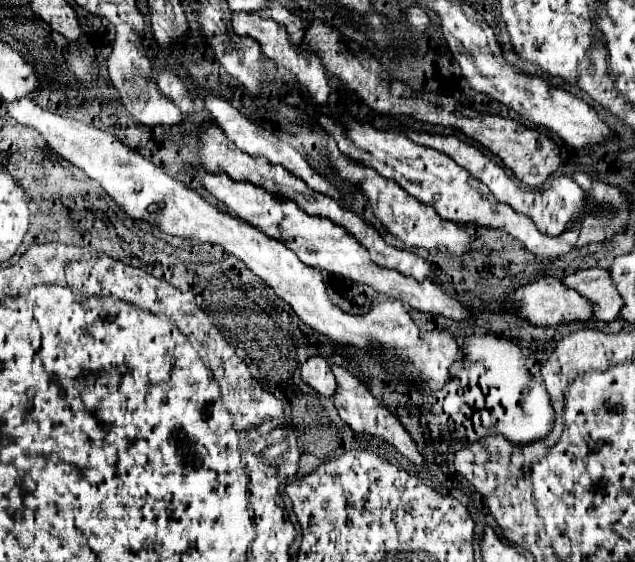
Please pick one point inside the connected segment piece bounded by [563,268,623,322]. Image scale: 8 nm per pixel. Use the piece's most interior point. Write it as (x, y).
(596, 282)

